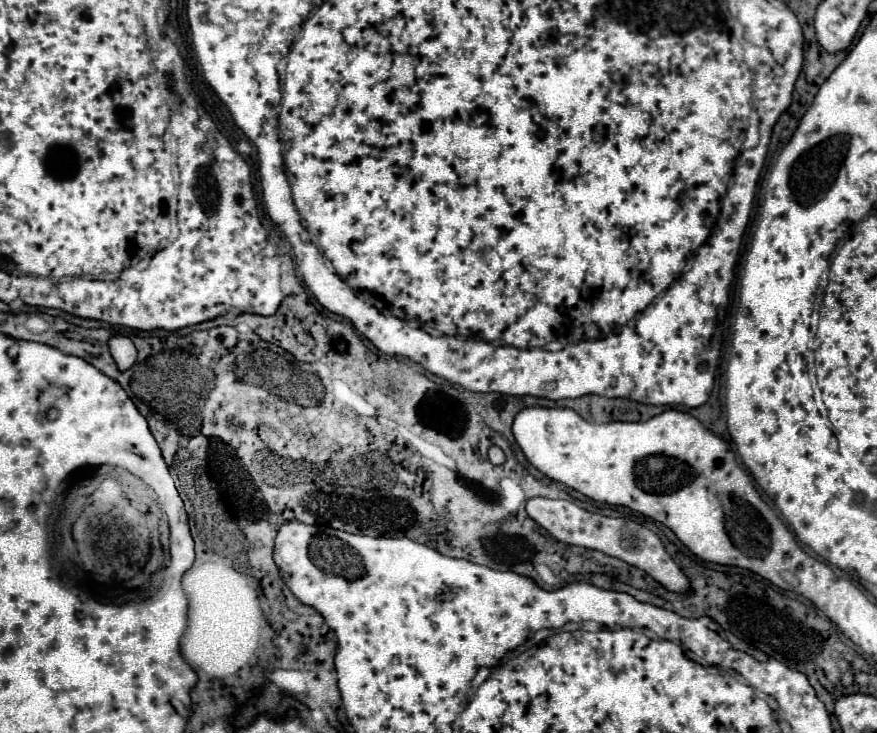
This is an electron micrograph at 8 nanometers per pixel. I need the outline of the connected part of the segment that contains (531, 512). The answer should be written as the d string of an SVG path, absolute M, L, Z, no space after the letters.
M545 497L529 499L525 509L527 509L527 515L535 523L539 523L545 531L549 531L561 543L579 545L579 547L587 547L587 549L597 549L605 555L617 557L617 559L645 571L647 575L651 575L655 581L659 581L671 593L689 593L691 591L689 579L675 565L671 555L661 545L659 537L653 531L649 531L645 525L639 525L631 519L601 517L597 513L589 513L589 511L577 507L571 501L555 501L555 499L545 499Z

